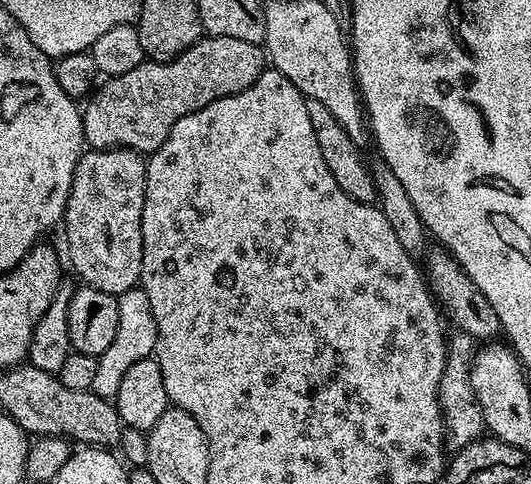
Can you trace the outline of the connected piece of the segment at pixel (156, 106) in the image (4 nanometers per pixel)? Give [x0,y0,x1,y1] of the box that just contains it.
[81,35,263,155]

